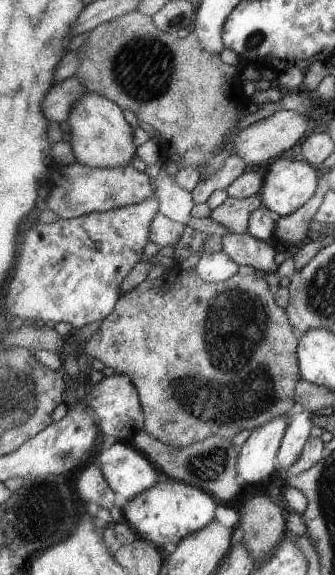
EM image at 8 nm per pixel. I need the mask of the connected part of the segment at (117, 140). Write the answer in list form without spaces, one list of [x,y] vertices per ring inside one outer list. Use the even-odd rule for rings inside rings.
[[[86,91],[73,105],[73,110],[66,121],[66,129],[72,136],[70,141],[76,162],[91,168],[115,168],[132,165],[137,155],[137,143],[134,128],[122,114],[121,108],[113,100]]]

